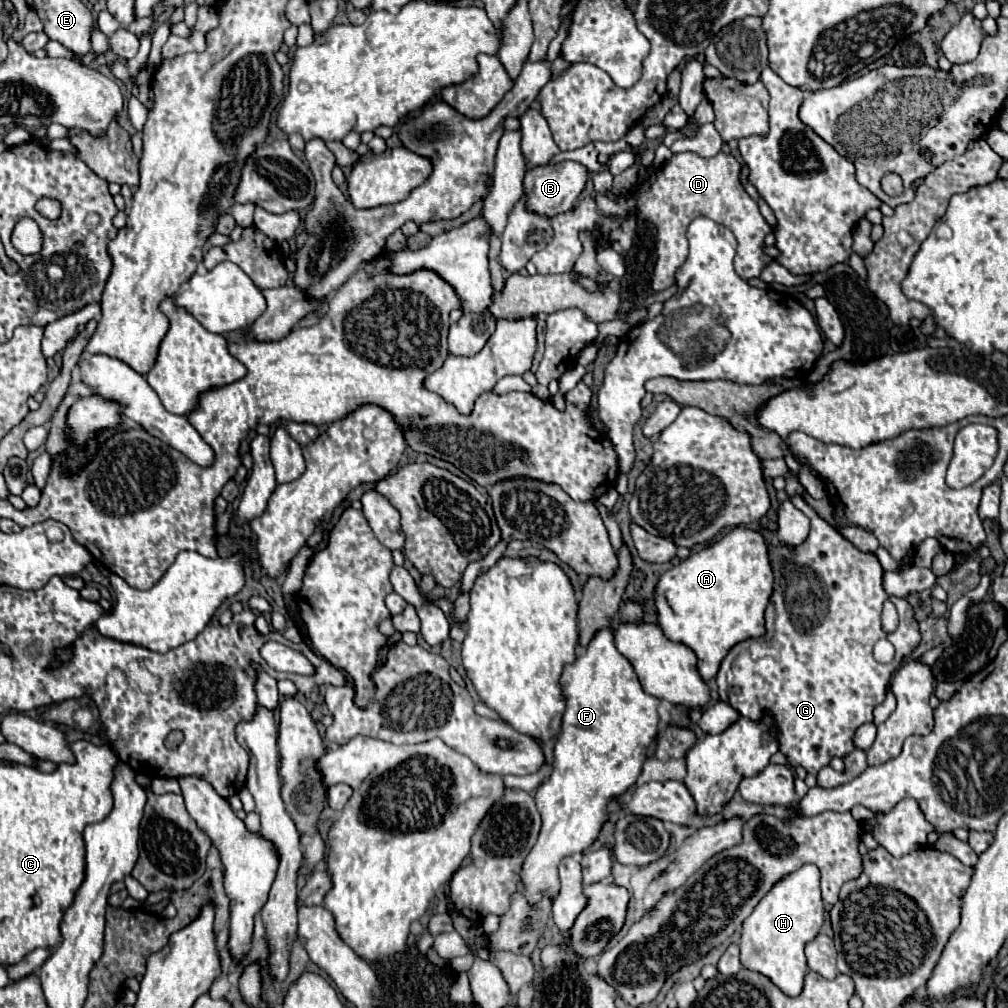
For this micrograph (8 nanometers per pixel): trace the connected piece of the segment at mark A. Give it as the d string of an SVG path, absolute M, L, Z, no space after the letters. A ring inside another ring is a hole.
M738 526L660 576L654 588L658 624L666 638L692 648L702 680L710 682L734 644L766 634L764 610L772 584L774 576L764 538L750 528Z

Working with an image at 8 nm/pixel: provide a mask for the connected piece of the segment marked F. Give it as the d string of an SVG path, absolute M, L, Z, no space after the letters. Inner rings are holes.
M600 630L590 642L584 656L576 658L576 662L564 666L560 676L560 690L566 700L566 710L562 718L562 732L554 746L554 762L552 774L546 782L542 782L536 790L536 806L542 814L542 830L540 836L526 856L518 880L522 884L522 896L534 908L544 896L554 900L560 892L558 882L558 864L562 858L584 852L600 834L602 826L608 822L608 804L622 796L630 786L636 784L642 764L648 758L648 750L658 734L658 698L646 694L640 686L640 680L632 668L632 664L616 650L612 630Z

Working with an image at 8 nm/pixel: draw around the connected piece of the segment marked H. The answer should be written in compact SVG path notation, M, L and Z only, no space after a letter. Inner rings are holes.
M804 864L778 880L746 918L740 938L740 962L772 980L786 996L798 996L806 976L804 946L812 942L824 924L824 900L820 894L820 870Z

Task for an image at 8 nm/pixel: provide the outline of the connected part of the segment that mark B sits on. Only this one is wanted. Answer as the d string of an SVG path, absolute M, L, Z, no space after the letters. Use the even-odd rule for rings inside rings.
M558 162L558 164L548 164L548 166L532 166L526 170L526 176L524 176L526 210L536 212L546 218L568 212L576 206L584 184L586 184L586 168L578 162Z

